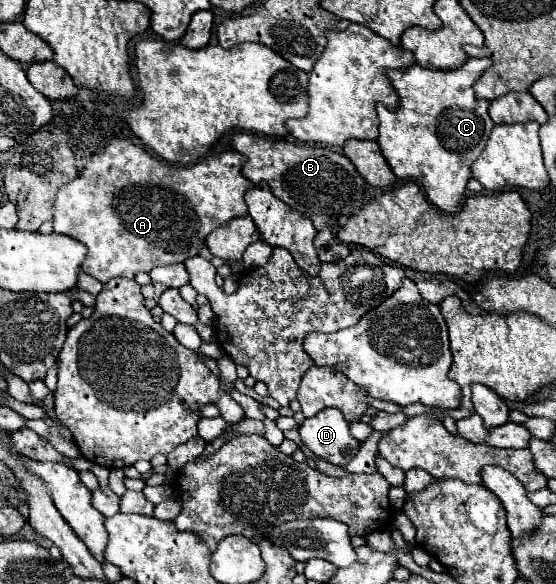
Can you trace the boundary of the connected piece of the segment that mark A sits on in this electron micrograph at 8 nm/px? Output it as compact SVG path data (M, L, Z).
M115 138L101 154L93 156L81 176L59 188L53 214L55 232L67 234L87 246L87 260L83 260L81 268L101 284L117 276L133 278L137 272L149 272L153 266L185 262L189 256L201 252L209 232L231 218L247 214L243 194L253 184L241 174L243 162L239 152L225 150L217 156L207 156L203 162L181 168L165 160L159 162L129 140Z

